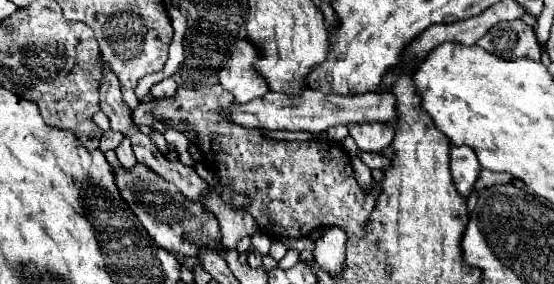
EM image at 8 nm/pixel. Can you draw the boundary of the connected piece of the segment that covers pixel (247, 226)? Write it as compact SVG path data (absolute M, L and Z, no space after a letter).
M210 188L208 196L206 196L206 204L208 208L214 212L218 224L220 224L220 232L222 232L222 244L226 248L236 248L238 240L244 236L252 236L258 232L258 226L252 218L250 212L246 210L232 210L230 206L226 206L220 196L214 192L214 188Z

